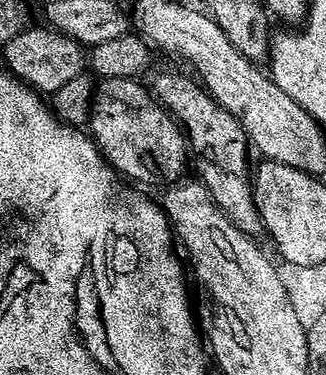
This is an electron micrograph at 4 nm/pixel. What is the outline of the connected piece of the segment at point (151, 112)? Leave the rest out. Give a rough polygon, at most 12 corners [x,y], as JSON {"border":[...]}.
{"border":[[131,77],[102,80],[87,132],[122,178],[187,169],[185,134]]}

